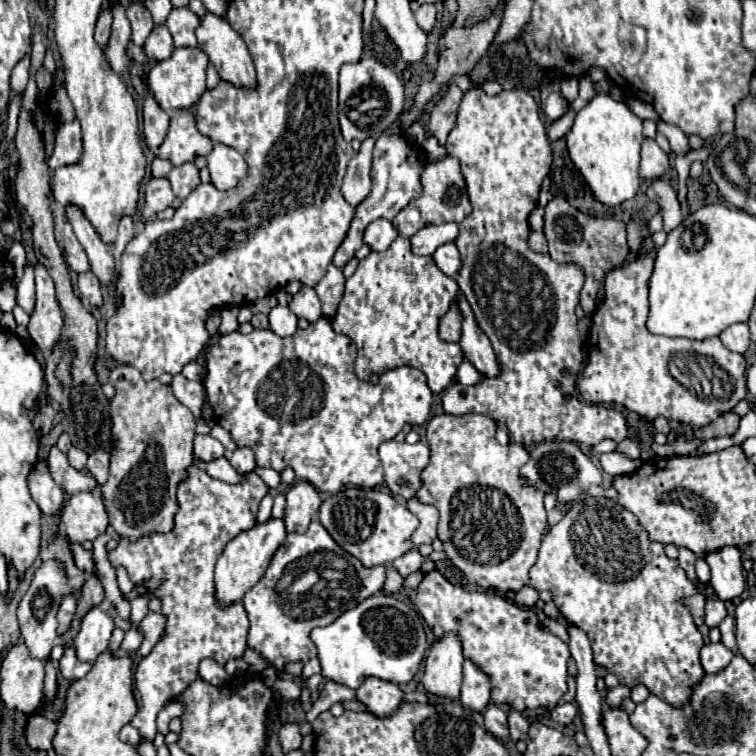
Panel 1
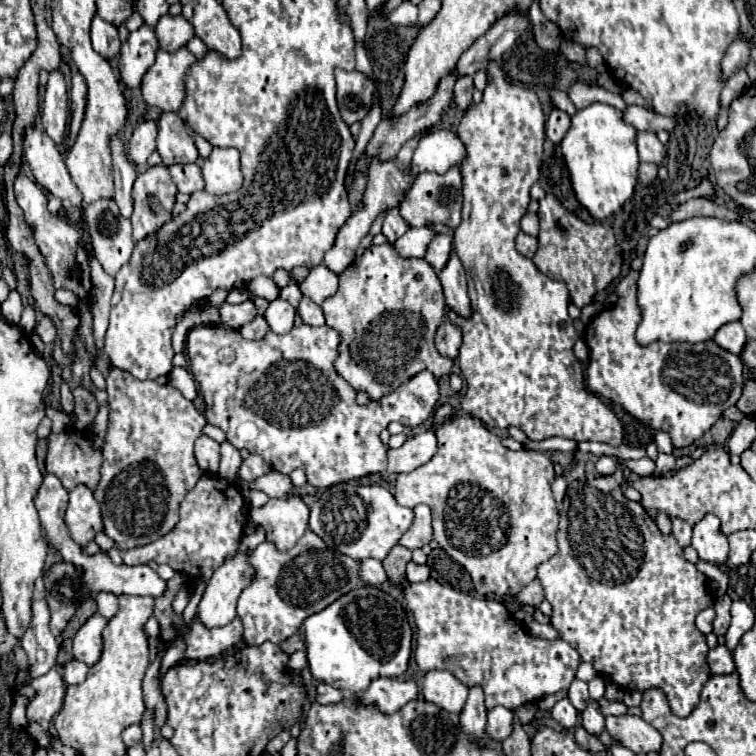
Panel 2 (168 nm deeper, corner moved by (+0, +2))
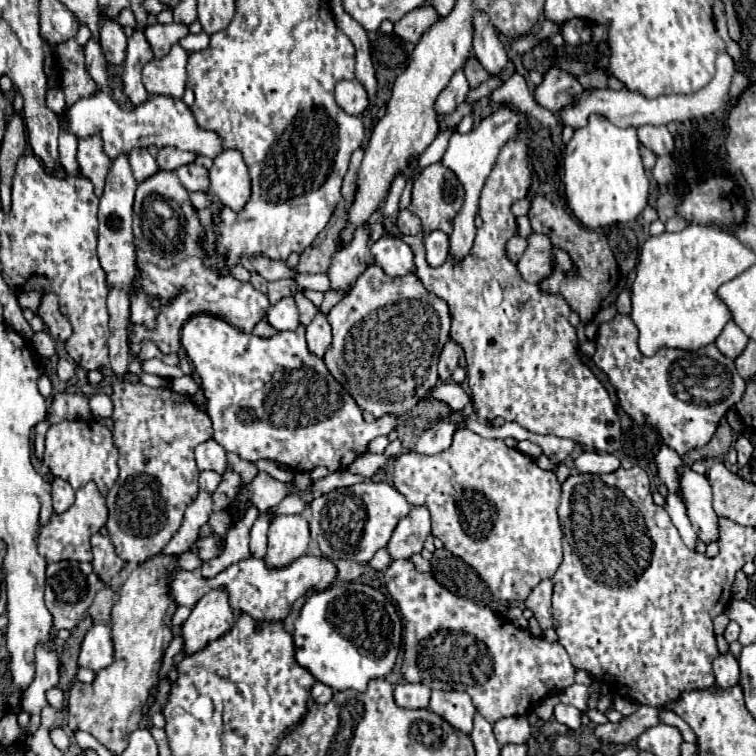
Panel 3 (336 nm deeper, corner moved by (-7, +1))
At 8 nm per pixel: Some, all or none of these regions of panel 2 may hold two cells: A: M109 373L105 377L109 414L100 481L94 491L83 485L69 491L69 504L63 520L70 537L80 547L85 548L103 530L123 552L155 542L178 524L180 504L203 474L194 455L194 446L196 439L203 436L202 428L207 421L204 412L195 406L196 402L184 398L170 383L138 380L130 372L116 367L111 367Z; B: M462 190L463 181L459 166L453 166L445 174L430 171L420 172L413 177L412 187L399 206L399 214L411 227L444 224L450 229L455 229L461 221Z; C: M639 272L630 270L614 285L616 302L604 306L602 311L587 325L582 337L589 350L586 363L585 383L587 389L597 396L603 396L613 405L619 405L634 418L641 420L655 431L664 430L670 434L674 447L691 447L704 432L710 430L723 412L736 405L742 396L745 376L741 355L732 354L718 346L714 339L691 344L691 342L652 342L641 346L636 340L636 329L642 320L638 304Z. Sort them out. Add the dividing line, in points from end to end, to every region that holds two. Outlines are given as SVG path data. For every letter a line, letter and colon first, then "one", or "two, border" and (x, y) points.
A: two, border (93, 491), (92, 495), (100, 506), (103, 529)
B: one
C: one

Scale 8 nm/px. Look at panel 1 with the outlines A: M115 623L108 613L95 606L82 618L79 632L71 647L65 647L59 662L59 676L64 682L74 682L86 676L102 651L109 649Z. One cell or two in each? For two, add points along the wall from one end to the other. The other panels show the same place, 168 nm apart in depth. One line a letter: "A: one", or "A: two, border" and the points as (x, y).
A: two, border (71, 646), (74, 648), (75, 655), (78, 658), (87, 661), (91, 665)

